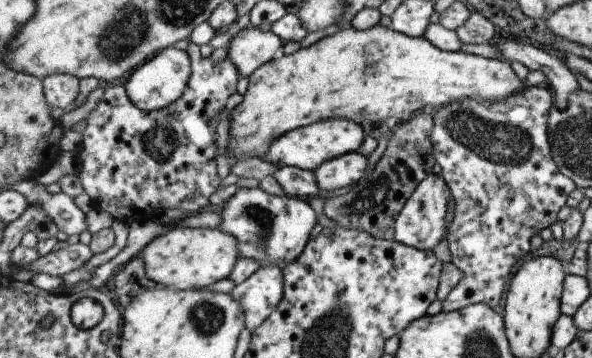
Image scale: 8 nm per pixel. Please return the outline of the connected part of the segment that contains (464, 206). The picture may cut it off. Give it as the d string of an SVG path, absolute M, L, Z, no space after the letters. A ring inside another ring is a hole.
M545 86L526 87L499 99L497 103L487 103L481 99L463 99L459 103L449 103L429 112L433 119L433 129L429 133L433 160L440 167L443 179L455 209L453 219L447 225L447 249L453 264L461 273L457 285L441 301L441 311L459 311L475 303L485 303L495 307L503 295L503 285L509 281L511 269L530 252L529 239L538 235L556 221L557 211L565 205L567 195L576 186L558 171L549 159L549 143L545 137L547 115L552 105L551 91Z

